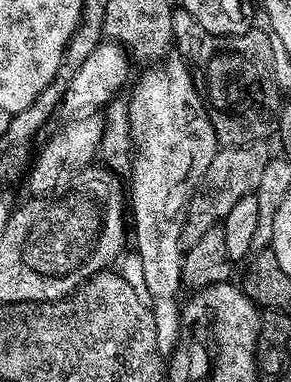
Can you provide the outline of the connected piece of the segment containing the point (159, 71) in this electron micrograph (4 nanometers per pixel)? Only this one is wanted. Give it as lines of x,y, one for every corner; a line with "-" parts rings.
167,57
143,69
146,71
139,76
128,97
130,136
133,149
138,149
130,166
130,198
128,194
128,210
134,213
133,249
140,260
140,268
144,268
145,297
150,301
156,348
162,356
173,354
182,319
177,298
178,290
183,289
182,229
186,223
186,209
190,206
190,197
202,185
208,164
212,164
220,149
191,67
185,57
177,57

